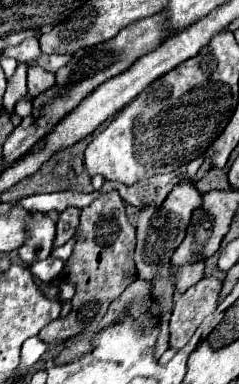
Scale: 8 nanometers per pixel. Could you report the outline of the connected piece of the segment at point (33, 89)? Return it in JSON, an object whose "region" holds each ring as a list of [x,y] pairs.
{"region":[[[42,67],[28,69],[28,97],[38,97],[40,93],[52,89],[54,83],[56,83],[54,73],[44,71]]]}

